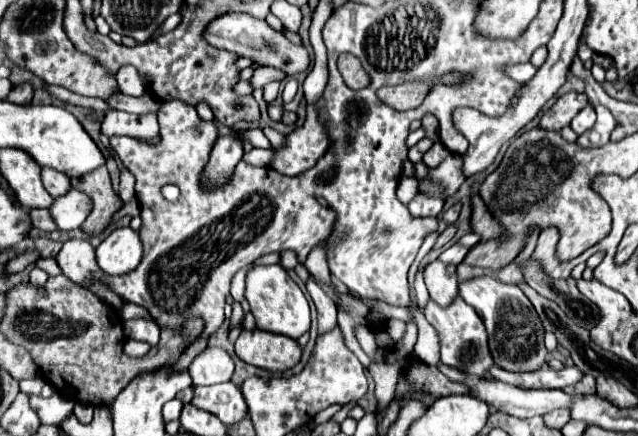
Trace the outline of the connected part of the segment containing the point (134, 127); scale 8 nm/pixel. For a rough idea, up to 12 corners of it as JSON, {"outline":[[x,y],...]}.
{"outline":[[109,109],[103,135],[129,135],[141,141],[159,137],[155,113],[131,115]]}

